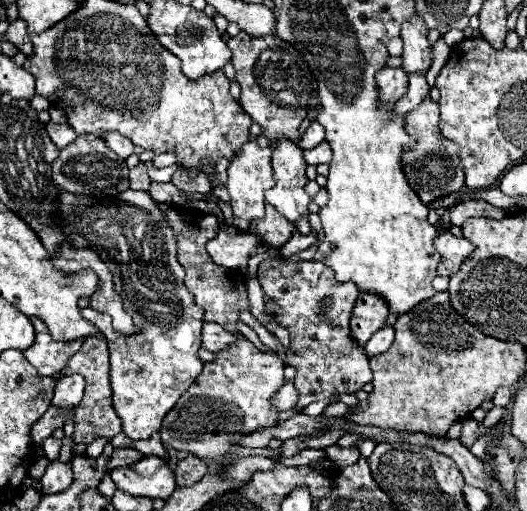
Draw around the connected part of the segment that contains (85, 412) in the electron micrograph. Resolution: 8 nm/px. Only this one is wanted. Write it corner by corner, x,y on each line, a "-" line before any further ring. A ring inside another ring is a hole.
92,334
84,340
82,348
66,362
62,374
82,374
86,378
86,392
82,402
76,406
74,410
74,442
84,442
90,444
92,440
106,436
106,438
114,438
122,424
118,414
112,408
112,388
110,388
110,362
108,362
108,346
106,346
106,338
102,334

